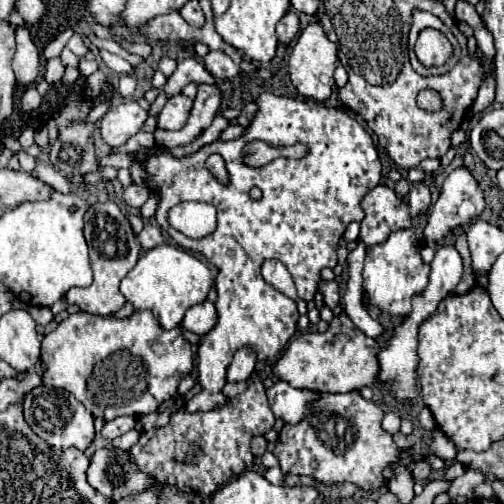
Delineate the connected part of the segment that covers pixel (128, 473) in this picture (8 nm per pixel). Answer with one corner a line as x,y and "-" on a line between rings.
120,448
96,450
90,458
86,476
88,484
110,502
150,488
162,490
168,486
166,482
156,482
156,478
138,470
138,466
130,460
130,452

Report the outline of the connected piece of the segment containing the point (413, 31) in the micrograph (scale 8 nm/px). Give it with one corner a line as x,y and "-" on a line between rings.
414,10
414,12
412,12
412,26
410,26
410,34
408,34
408,50
412,50
412,46
414,46
414,42
416,42
416,36
418,36
418,32
420,32
422,28
436,28
436,30
440,30
440,32
442,32
442,28
448,30
448,28
444,26
444,22
442,22
440,18
436,18
436,16
432,16
430,12

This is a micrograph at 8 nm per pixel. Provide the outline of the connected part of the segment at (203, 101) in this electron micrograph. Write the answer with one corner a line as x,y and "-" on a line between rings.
200,84
186,126
176,130
176,132
156,130
154,132
156,144
158,146
184,146
184,144
190,144
192,140
196,140
198,134
202,134
202,130
206,130
212,124
220,104
222,104
222,96
220,96
218,86
216,84

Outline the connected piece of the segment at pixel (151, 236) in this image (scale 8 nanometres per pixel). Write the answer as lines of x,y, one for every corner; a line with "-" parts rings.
146,222
144,230
138,234
138,242
144,250
152,250
152,248
160,246
164,242
160,226
156,226
156,222

